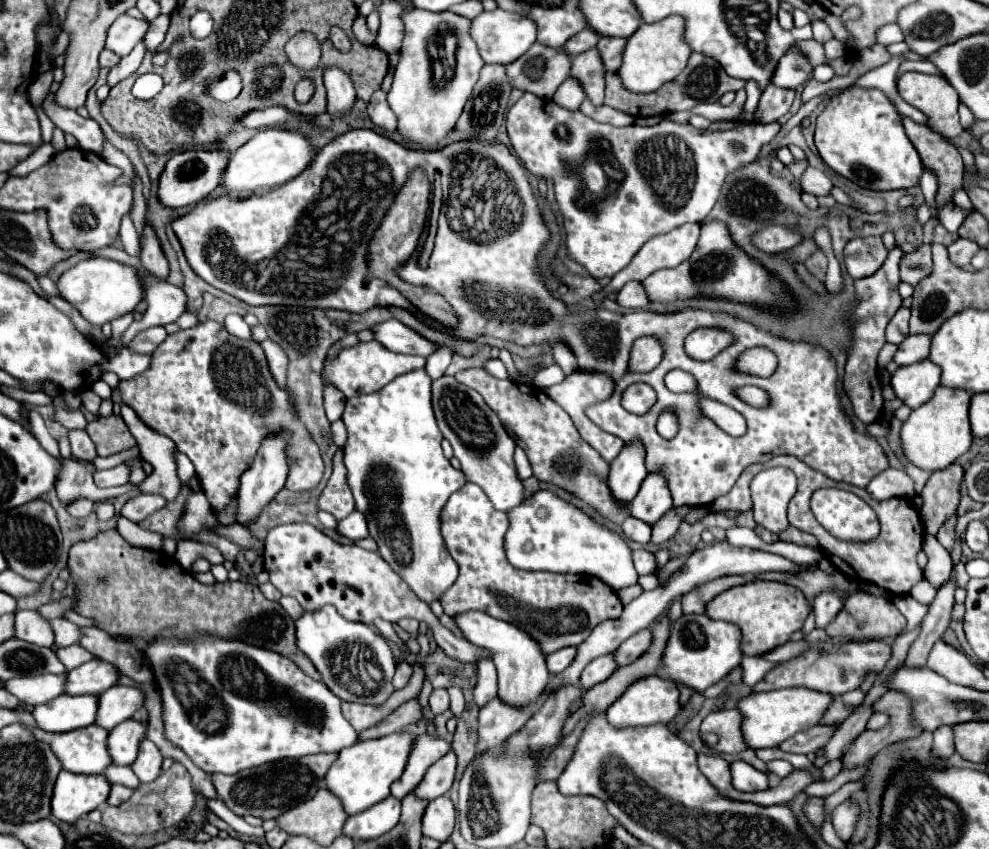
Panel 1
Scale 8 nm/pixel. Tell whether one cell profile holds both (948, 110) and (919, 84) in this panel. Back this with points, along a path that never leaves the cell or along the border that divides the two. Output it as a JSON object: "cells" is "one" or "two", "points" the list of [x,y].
{"cells":"one","points":[[935,96]]}

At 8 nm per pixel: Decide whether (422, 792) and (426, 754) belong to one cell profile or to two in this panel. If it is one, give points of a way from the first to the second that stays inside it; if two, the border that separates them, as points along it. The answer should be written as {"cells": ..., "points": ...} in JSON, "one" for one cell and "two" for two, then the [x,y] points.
{"cells":"two","points":[[414,792],[415,788],[422,782],[426,771],[438,759],[441,759],[448,751],[452,750]]}

